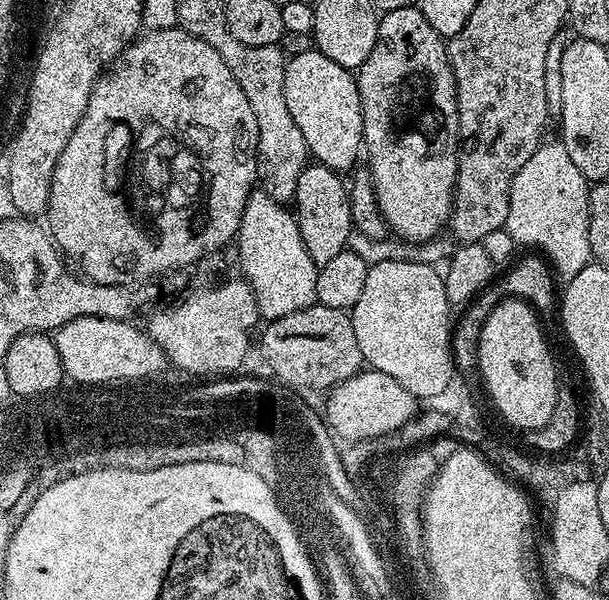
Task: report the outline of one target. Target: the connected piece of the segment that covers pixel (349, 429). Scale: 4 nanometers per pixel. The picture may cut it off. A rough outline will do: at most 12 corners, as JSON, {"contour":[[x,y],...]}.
{"contour":[[364,370],[330,389],[328,426],[377,439],[416,416],[397,378]]}

